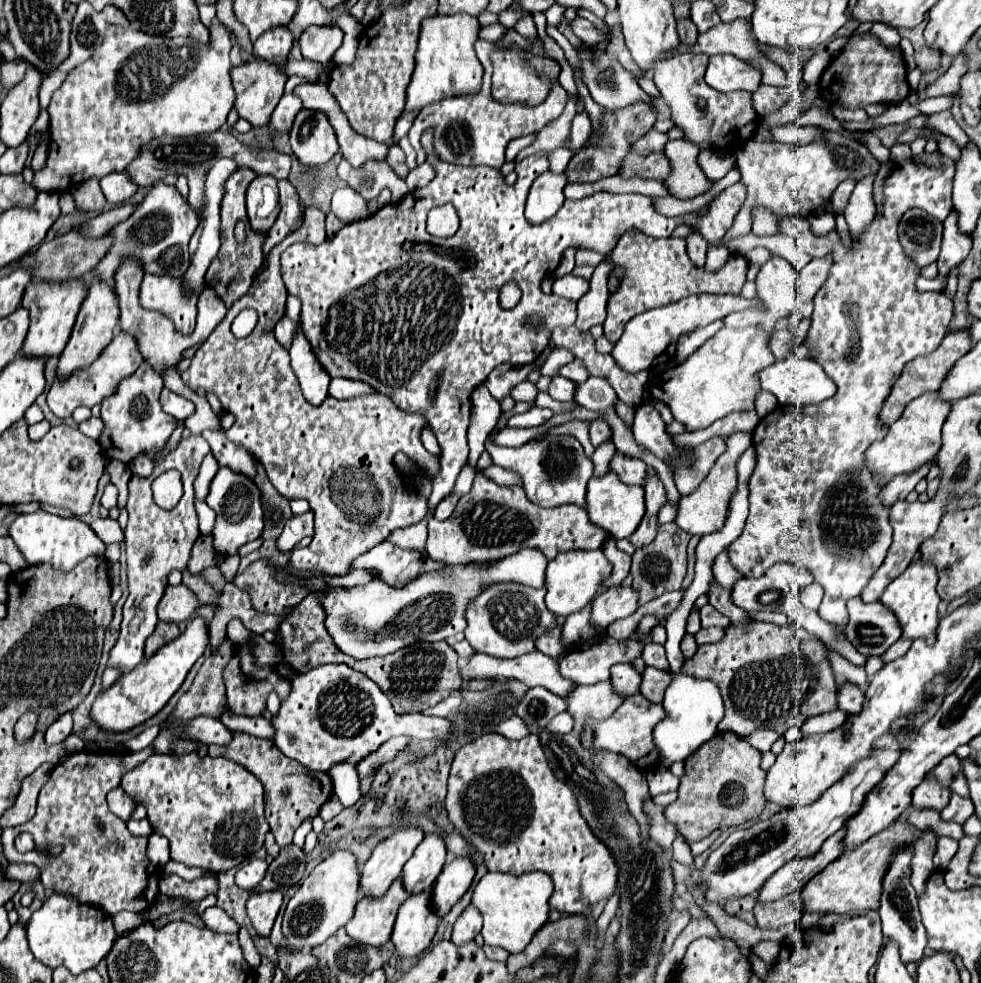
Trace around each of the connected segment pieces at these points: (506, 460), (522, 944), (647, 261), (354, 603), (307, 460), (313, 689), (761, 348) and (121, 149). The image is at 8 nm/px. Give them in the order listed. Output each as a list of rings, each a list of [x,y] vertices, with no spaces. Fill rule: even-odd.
[[[517,402],[513,411],[504,412],[501,421],[487,438],[485,449],[491,453],[491,459],[495,465],[515,471],[521,477],[527,499],[533,501],[535,505],[557,507],[557,505],[565,505],[565,503],[577,503],[577,505],[585,507],[587,481],[593,475],[593,461],[585,455],[583,447],[579,445],[579,441],[575,437],[571,437],[571,435],[541,437],[541,439],[531,439],[521,447],[495,447],[495,445],[491,445],[491,436],[506,426],[509,417],[524,413],[531,406],[531,403]]]
[[[485,873],[473,889],[471,905],[475,905],[483,915],[481,935],[487,945],[503,947],[509,953],[519,953],[527,947],[533,933],[549,917],[549,897],[553,891],[553,881],[547,873],[523,873],[519,877],[511,873]]]
[[[635,229],[621,237],[621,241],[611,253],[611,259],[615,265],[623,265],[627,269],[623,283],[609,297],[607,303],[607,319],[603,323],[603,329],[605,329],[605,337],[611,343],[617,343],[625,323],[643,311],[675,303],[695,293],[717,293],[717,295],[739,293],[743,283],[747,281],[747,259],[741,255],[732,255],[721,271],[709,273],[691,263],[685,251],[683,237],[657,239],[657,237],[647,237],[645,233],[635,233]]]
[[[519,549],[511,557],[499,561],[469,563],[469,565],[447,565],[439,571],[423,573],[411,579],[403,587],[393,587],[383,581],[371,581],[367,585],[351,589],[333,589],[321,603],[327,613],[325,627],[333,637],[335,645],[355,659],[367,659],[377,655],[389,655],[395,649],[407,647],[415,641],[441,641],[465,631],[467,621],[463,613],[467,605],[487,585],[495,583],[523,583],[529,587],[545,587],[547,557],[539,549]]]
[[[305,209],[299,229],[295,229],[295,233],[289,233],[279,245],[275,245],[275,249],[271,249],[271,255],[267,259],[267,269],[259,273],[257,281],[253,281],[255,285],[251,285],[251,291],[247,291],[239,301],[235,301],[235,305],[227,311],[225,319],[199,345],[195,357],[191,359],[189,369],[181,373],[181,379],[193,391],[201,387],[207,393],[217,395],[217,399],[223,403],[223,409],[235,415],[233,427],[225,431],[227,439],[253,451],[253,455],[265,465],[271,483],[281,495],[285,495],[287,499],[309,501],[311,511],[315,513],[315,535],[309,547],[305,549],[295,547],[291,551],[291,565],[299,571],[347,575],[351,571],[351,561],[355,561],[355,557],[363,555],[365,551],[381,543],[393,529],[409,527],[421,521],[423,515],[427,513],[427,501],[403,487],[401,477],[393,467],[393,455],[405,453],[413,463],[417,463],[417,467],[425,475],[429,475],[429,479],[439,473],[439,457],[429,453],[419,439],[419,429],[425,425],[425,417],[419,413],[399,411],[399,407],[383,393],[361,395],[353,399],[327,397],[317,407],[303,397],[297,377],[293,375],[289,363],[289,351],[273,335],[275,319],[284,316],[288,296],[281,279],[279,255],[295,241],[310,242],[314,245],[325,241],[325,215],[319,209]],[[245,305],[259,313],[259,321],[249,337],[237,339],[231,333],[231,321],[239,311],[245,309]]]
[[[319,665],[307,673],[299,673],[297,677],[291,679],[291,695],[281,703],[279,713],[271,719],[275,727],[275,745],[281,749],[291,759],[297,759],[301,765],[313,771],[327,771],[331,765],[349,761],[349,763],[359,763],[363,757],[379,749],[381,743],[389,741],[391,737],[397,735],[409,735],[411,739],[433,739],[433,737],[445,737],[449,731],[449,721],[441,717],[427,717],[423,713],[407,713],[407,715],[397,715],[393,711],[393,705],[389,703],[387,695],[375,685],[367,675],[351,669],[349,665]]]
[[[755,325],[747,329],[719,329],[705,345],[701,345],[685,363],[671,367],[667,371],[661,371],[653,383],[651,383],[651,395],[657,401],[663,401],[671,407],[675,421],[683,423],[687,431],[709,427],[713,421],[733,413],[733,411],[751,411],[755,409],[755,399],[761,393],[759,379],[755,377],[761,369],[775,363],[775,357],[769,349],[771,333],[763,333],[763,329],[755,329]]]
[[[221,23],[211,25],[211,43],[207,45],[187,37],[155,37],[139,29],[109,25],[103,45],[95,49],[85,63],[77,65],[51,97],[47,107],[51,115],[49,155],[45,167],[33,171],[35,189],[49,193],[71,193],[85,179],[103,179],[115,171],[125,171],[127,165],[139,157],[139,149],[143,149],[143,145],[147,145],[153,137],[187,137],[219,129],[235,101],[229,77],[229,51],[231,31]]]

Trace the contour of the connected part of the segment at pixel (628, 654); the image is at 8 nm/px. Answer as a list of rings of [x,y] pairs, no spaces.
[[[605,635],[597,641],[587,641],[581,647],[567,653],[559,663],[559,671],[563,677],[571,679],[577,685],[593,685],[599,681],[609,681],[609,669],[615,663],[631,663],[641,655],[643,647],[645,642],[639,639],[617,641]]]

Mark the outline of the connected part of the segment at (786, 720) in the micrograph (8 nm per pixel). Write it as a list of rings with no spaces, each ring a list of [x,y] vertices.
[[[753,621],[745,629],[729,627],[727,635],[719,643],[699,645],[695,655],[683,663],[681,671],[693,677],[715,681],[719,685],[721,697],[725,701],[725,717],[719,727],[721,733],[733,731],[737,735],[749,735],[755,729],[775,729],[783,735],[789,727],[801,727],[809,715],[819,715],[837,707],[837,683],[825,657],[825,645],[795,623],[779,627],[775,623]]]

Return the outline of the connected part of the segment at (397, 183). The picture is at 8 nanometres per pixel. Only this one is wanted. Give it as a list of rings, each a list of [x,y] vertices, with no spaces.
[[[341,157],[337,173],[347,185],[351,185],[367,201],[375,199],[379,191],[385,187],[391,189],[393,203],[401,201],[403,195],[407,193],[405,179],[401,179],[385,161],[367,161],[367,165],[361,165],[361,169],[355,169],[349,165],[345,157]]]

